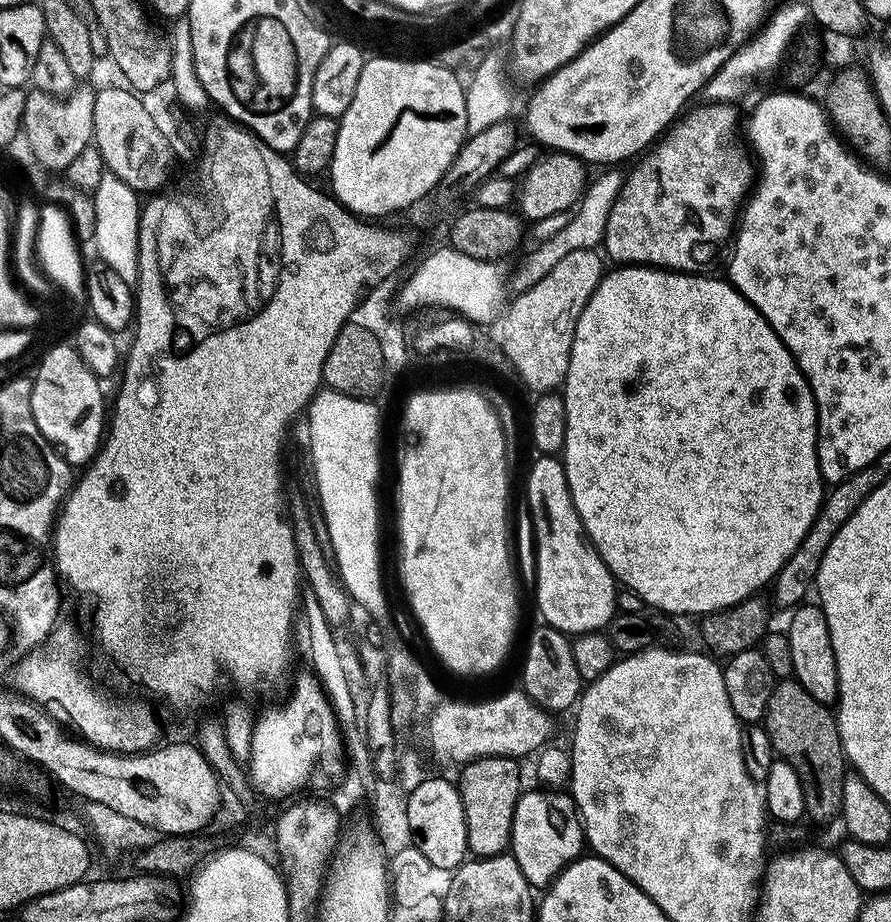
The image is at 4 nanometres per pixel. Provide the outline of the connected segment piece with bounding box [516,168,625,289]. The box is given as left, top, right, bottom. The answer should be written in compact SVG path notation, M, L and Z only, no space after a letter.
M618 168L605 169L596 181L594 179L583 191L583 197L578 207L567 217L568 221L557 230L553 236L548 236L528 257L524 260L524 265L520 268L516 280L520 283L521 289L529 288L542 274L547 274L558 261L566 258L566 254L571 254L574 250L586 250L587 248L599 249L604 239L606 222L610 218L610 210L621 192L624 184L625 173Z

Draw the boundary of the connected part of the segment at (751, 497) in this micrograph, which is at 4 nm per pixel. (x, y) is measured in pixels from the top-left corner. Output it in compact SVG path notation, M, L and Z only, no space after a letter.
M616 266L616 267L613 267L613 269L614 269L614 270L613 270L613 272L612 272L612 269L611 269L611 270L608 270L608 271L605 271L605 274L604 274L604 276L603 276L603 278L602 278L602 279L600 279L600 285L598 285L598 287L596 287L596 289L595 289L595 290L594 290L594 294L593 294L593 295L592 295L592 296L591 296L591 298L589 298L589 299L588 299L588 301L587 301L587 302L586 302L586 306L585 306L585 307L584 307L584 309L583 309L583 310L582 310L582 314L581 314L581 315L580 315L580 317L579 317L579 318L578 318L578 322L577 322L577 323L576 323L576 329L575 329L575 330L574 330L574 342L573 342L573 343L572 343L572 349L571 349L571 350L570 350L570 366L569 366L569 367L568 367L568 369L567 369L567 370L566 370L566 378L565 378L565 379L564 379L564 383L563 383L563 385L562 385L562 395L563 395L563 397L564 397L564 405L565 405L565 406L566 406L566 438L565 438L565 439L564 439L564 447L563 447L563 449L562 449L562 463L563 463L563 466L564 466L564 469L565 469L565 470L566 470L566 482L567 482L567 483L568 483L568 485L569 485L569 486L570 486L570 494L571 494L571 495L572 495L572 497L573 497L573 498L574 498L574 506L575 506L575 507L576 507L576 509L577 509L577 510L578 510L578 514L579 514L579 515L580 515L580 517L581 517L581 518L582 518L582 526L583 526L583 527L584 527L584 531L585 531L585 532L587 532L587 534L588 534L588 538L589 538L589 540L591 540L591 541L592 541L592 544L593 544L593 546L594 546L594 547L596 547L596 552L597 552L597 554L599 554L599 556L600 556L600 557L601 557L601 558L602 558L602 562L606 562L606 566L607 566L607 567L608 567L608 568L609 568L609 569L610 569L610 571L612 571L612 574L613 574L613 576L615 576L615 577L616 577L616 579L617 579L617 581L619 581L619 583L620 583L620 584L621 584L621 585L623 585L623 587L624 587L624 584L625 584L625 586L626 586L626 587L628 587L628 588L629 588L629 590L630 590L630 591L632 591L632 592L633 592L633 594L634 594L634 595L636 595L636 596L641 596L641 598L642 598L642 599L644 599L644 600L645 600L645 602L646 602L646 603L648 603L648 604L649 604L649 606L650 606L650 607L652 607L652 608L661 608L661 610L662 610L662 611L664 611L664 612L670 612L670 613L669 613L669 614L697 614L697 613L696 613L696 612L700 612L700 614L707 614L707 613L712 613L712 612L718 612L718 611L722 611L722 610L723 610L723 609L724 609L724 608L730 608L730 607L734 607L734 605L735 605L735 604L736 604L736 603L740 603L740 602L742 602L742 601L743 601L743 600L744 600L744 599L746 599L746 598L747 598L747 597L748 597L748 596L751 596L751 595L752 595L752 594L753 594L753 593L759 593L759 592L760 592L760 591L761 591L761 589L763 589L763 588L764 588L764 587L762 587L762 586L763 586L763 584L768 584L768 585L771 585L771 584L772 584L772 583L773 583L773 581L775 581L775 578L776 578L776 576L777 576L777 575L778 575L778 573L779 573L779 572L780 572L780 567L782 567L782 565L783 565L783 564L784 564L784 563L785 563L785 562L786 562L786 561L787 561L787 560L788 560L788 559L789 559L789 558L790 558L790 554L794 554L794 550L795 550L795 549L796 549L796 548L797 548L797 546L798 546L798 545L800 545L800 543L801 543L801 542L803 542L803 540L804 540L804 535L806 535L806 533L808 533L808 532L809 532L809 531L810 531L810 530L811 530L811 528L812 528L812 523L813 523L813 522L814 522L814 521L815 521L815 520L816 520L816 515L818 515L818 514L819 514L819 513L820 513L820 506L821 506L821 504L823 504L823 503L824 503L824 497L825 497L825 495L826 495L826 481L824 481L824 479L822 479L822 478L821 478L821 476L820 476L820 467L819 467L819 466L818 466L818 454L817 454L817 453L816 453L816 403L815 403L815 402L814 402L814 394L813 394L813 393L812 393L812 391L811 391L811 390L810 390L810 386L809 386L809 385L808 385L808 383L807 383L807 382L806 382L806 378L805 378L805 377L804 377L804 375L803 375L803 374L802 374L802 370L801 370L801 369L800 369L800 368L799 368L799 366L798 366L798 365L797 365L797 364L796 364L796 360L795 360L795 358L794 358L794 357L793 357L793 356L792 356L792 355L791 355L791 354L790 354L790 350L789 350L789 349L788 349L788 347L786 347L786 345L784 345L784 343L783 343L783 342L782 342L782 338L778 338L778 334L777 334L777 333L776 333L776 331L774 331L774 329L773 329L773 328L772 328L772 327L771 327L771 326L770 326L770 325L768 325L768 323L767 323L767 322L766 322L766 318L765 318L765 317L764 317L764 316L763 316L763 314L762 314L762 313L761 313L761 312L760 312L760 311L758 311L758 309L756 309L756 308L755 308L755 306L753 306L753 305L752 305L752 303L750 303L750 302L749 302L749 300L748 300L748 299L747 299L747 298L745 298L745 297L744 297L744 296L743 296L743 294L742 294L742 293L741 293L741 292L740 292L740 291L739 291L739 290L738 290L738 289L737 289L737 288L733 288L733 287L732 287L732 285L731 285L731 283L729 283L729 281L728 281L728 280L727 280L727 279L724 279L724 280L715 280L715 278L714 278L714 277L712 277L712 276L696 276L696 275L700 275L700 274L693 274L693 273L692 273L692 272L678 272L678 271L675 271L675 270L669 270L669 269L667 269L667 268L657 268L657 267L655 267L655 266Z

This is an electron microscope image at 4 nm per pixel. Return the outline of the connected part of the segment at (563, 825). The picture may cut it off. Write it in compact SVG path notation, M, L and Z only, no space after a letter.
M540 790L542 792L521 791L514 810L514 826L510 854L518 862L522 874L526 874L526 882L533 889L544 890L555 880L558 873L572 860L576 860L585 851L586 841L584 827L580 824L580 813L571 795L564 790Z

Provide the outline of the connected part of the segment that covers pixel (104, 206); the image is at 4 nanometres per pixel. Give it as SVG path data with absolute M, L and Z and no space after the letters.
M106 172L100 185L92 194L96 212L96 230L93 232L98 245L99 261L114 270L118 278L130 287L135 287L140 276L139 226L142 204L139 195L120 178Z

